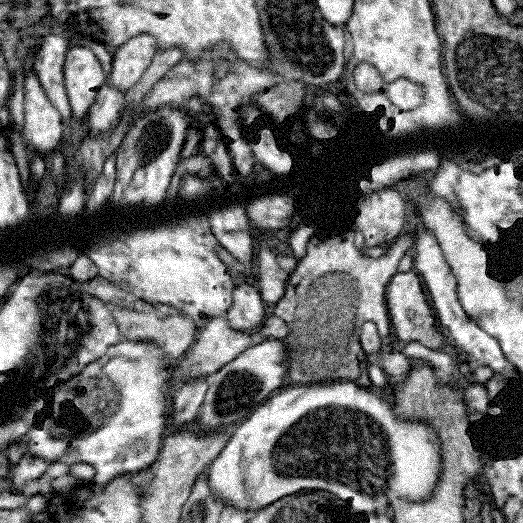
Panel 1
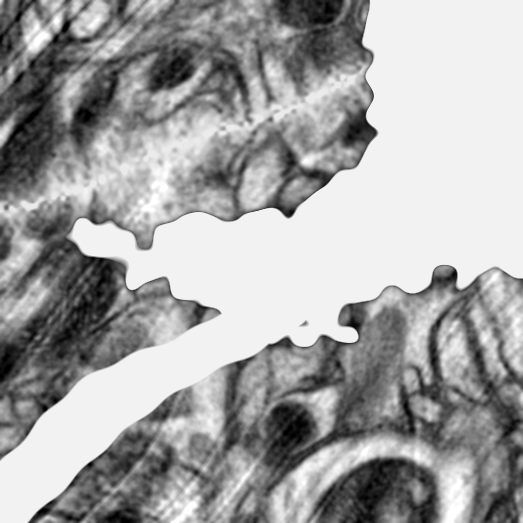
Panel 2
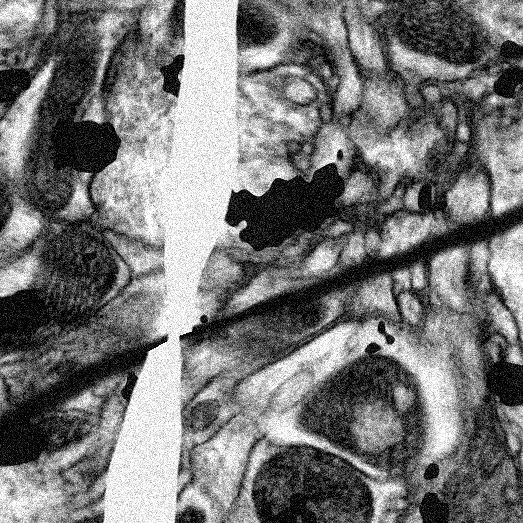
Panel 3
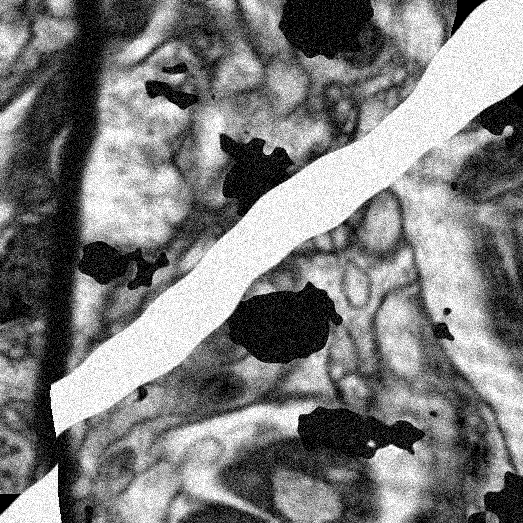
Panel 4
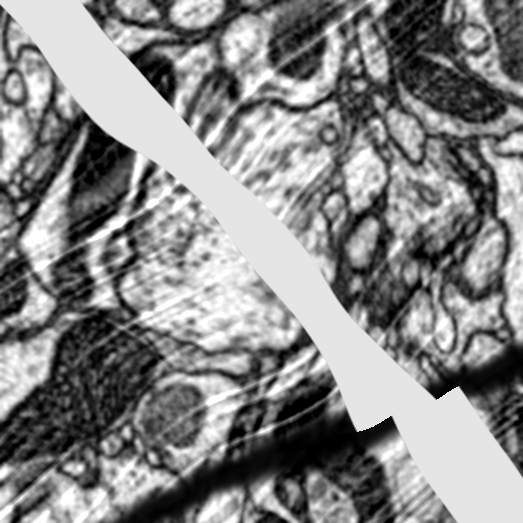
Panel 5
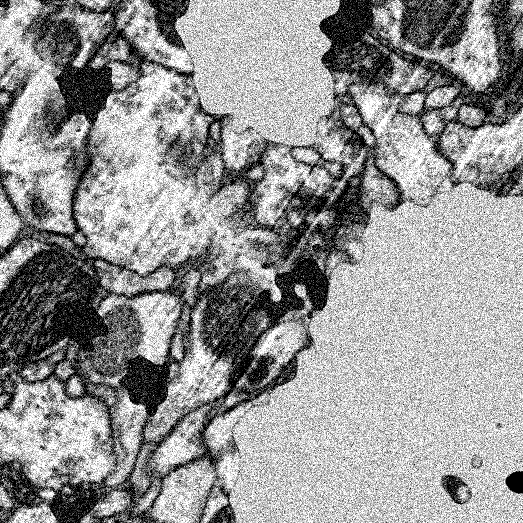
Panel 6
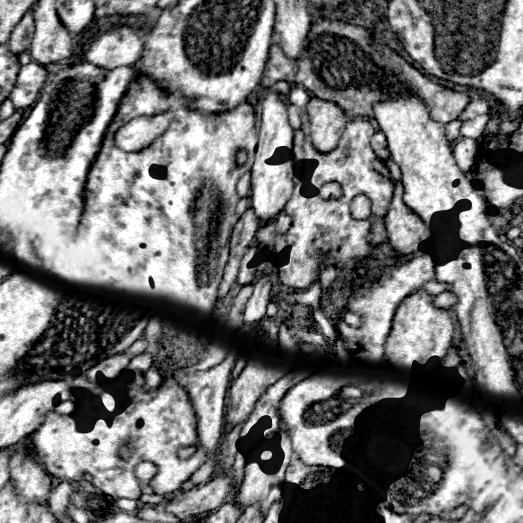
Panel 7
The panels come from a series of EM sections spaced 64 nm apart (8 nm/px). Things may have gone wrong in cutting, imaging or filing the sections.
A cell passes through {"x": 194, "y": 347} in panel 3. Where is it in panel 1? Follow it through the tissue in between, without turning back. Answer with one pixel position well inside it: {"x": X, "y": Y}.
{"x": 168, "y": 484}

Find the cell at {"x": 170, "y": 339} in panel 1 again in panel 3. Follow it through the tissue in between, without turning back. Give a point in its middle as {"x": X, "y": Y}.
{"x": 141, "y": 259}

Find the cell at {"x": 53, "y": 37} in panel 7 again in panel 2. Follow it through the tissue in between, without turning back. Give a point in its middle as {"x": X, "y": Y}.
{"x": 36, "y": 40}

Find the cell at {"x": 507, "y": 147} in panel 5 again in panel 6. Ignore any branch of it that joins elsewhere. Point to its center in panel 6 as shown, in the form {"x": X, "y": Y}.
{"x": 413, "y": 104}

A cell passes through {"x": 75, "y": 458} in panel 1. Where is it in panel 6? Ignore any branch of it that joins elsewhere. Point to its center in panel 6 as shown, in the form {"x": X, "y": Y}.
{"x": 136, "y": 333}

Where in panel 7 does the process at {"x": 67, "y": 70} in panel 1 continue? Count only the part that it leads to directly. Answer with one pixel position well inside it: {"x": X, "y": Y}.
{"x": 115, "y": 48}

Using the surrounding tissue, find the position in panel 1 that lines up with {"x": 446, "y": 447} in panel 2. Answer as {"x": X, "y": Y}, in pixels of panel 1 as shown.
{"x": 407, "y": 403}

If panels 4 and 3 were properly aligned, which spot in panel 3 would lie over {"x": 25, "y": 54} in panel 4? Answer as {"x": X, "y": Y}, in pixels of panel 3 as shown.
{"x": 44, "y": 13}

